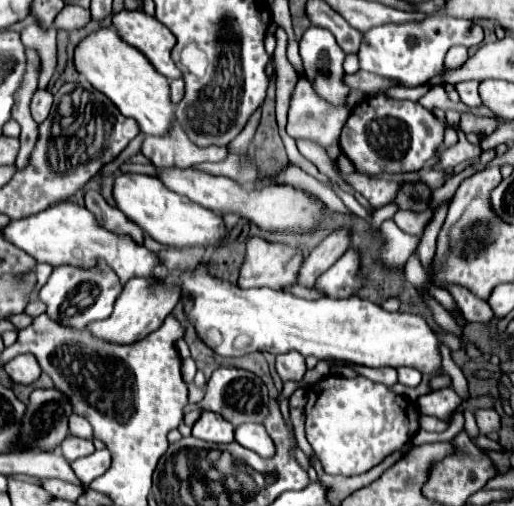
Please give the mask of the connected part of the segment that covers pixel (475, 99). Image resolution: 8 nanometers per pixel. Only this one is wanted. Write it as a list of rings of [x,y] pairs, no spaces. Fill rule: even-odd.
[[[466,81],[466,83],[458,83],[458,85],[456,85],[456,91],[458,91],[462,103],[466,103],[466,105],[470,105],[470,107],[482,105],[476,87],[478,87],[478,81]]]

